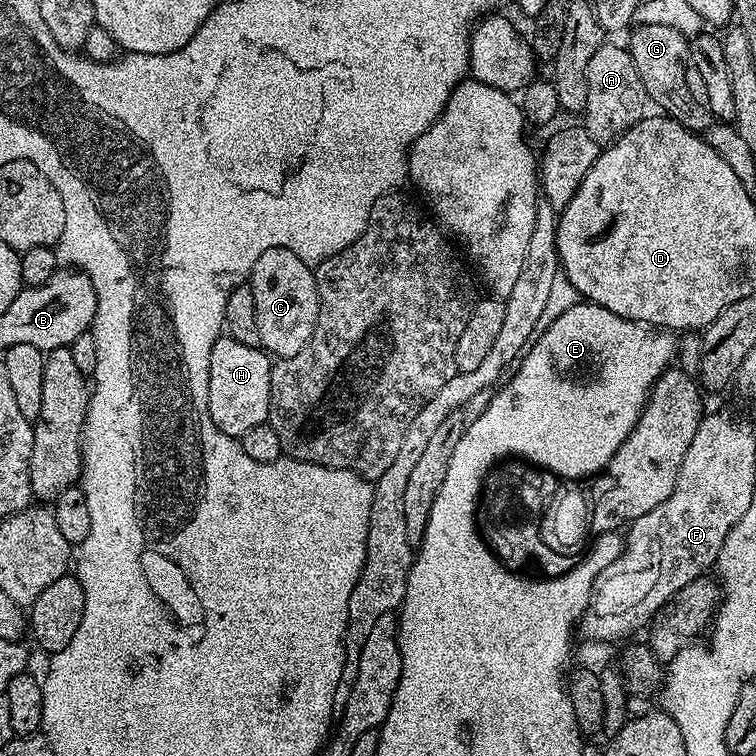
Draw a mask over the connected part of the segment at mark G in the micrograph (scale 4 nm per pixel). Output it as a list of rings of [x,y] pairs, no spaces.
[[[636,24],[631,29],[632,37],[626,40],[630,58],[634,58],[634,66],[638,70],[638,78],[642,78],[645,97],[657,104],[659,111],[665,116],[677,120],[684,128],[703,134],[712,127],[714,117],[707,103],[701,102],[692,93],[688,85],[690,80],[690,40],[682,35],[674,26],[646,26]]]

